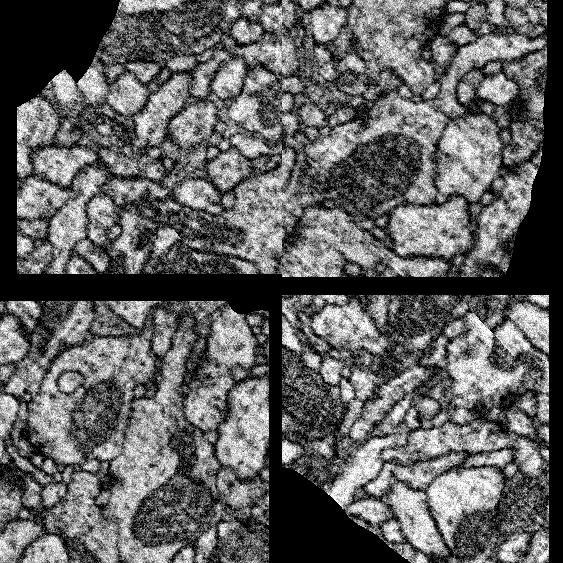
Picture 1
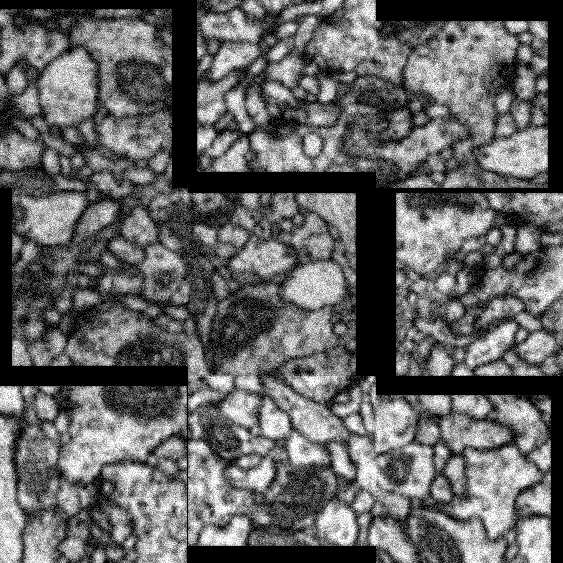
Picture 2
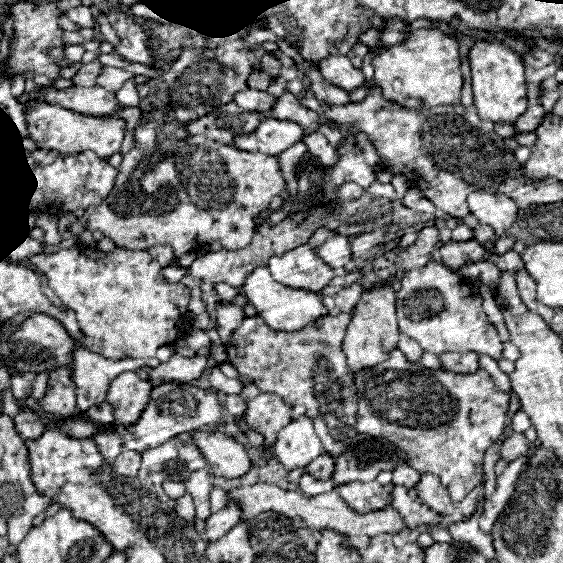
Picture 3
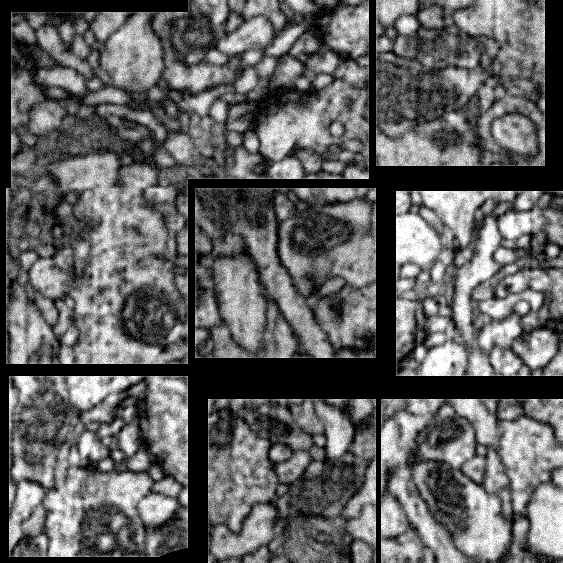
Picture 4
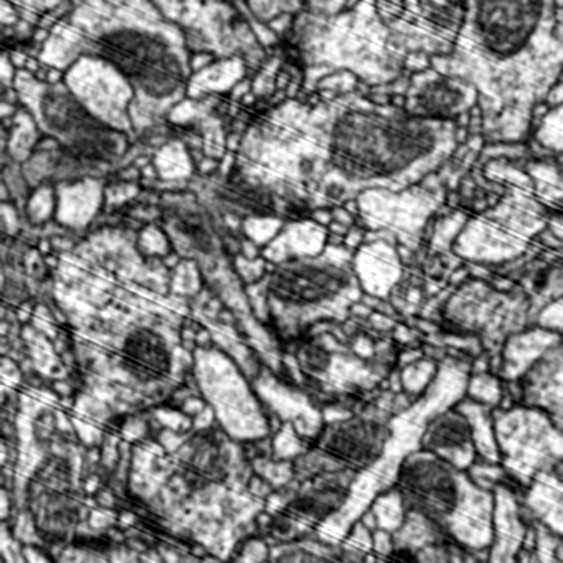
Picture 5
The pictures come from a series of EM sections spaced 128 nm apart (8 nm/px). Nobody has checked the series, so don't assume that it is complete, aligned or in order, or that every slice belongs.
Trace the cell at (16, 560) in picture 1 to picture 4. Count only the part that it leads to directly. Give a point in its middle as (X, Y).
(408, 239)

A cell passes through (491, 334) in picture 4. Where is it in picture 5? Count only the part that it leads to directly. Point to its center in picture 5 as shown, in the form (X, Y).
(448, 389)

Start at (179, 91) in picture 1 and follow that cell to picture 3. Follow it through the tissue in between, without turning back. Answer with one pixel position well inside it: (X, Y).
(327, 511)

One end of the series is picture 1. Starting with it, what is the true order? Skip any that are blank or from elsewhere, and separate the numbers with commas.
1, 3, 2, 4, 5

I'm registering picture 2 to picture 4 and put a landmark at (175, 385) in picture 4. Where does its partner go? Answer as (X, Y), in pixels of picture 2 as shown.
(152, 470)

